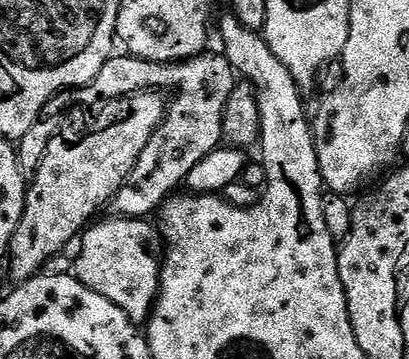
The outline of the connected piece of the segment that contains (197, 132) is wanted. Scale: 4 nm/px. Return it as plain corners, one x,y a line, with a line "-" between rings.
209,50
202,55
194,56
192,60
182,60
176,64
153,64
149,60
128,54
110,56
103,66
103,70
99,70
99,74
90,84
85,84
82,88
71,88
58,92
49,101
44,113
35,122
35,126
31,126
31,130
27,130
27,134
23,134
23,138
16,141
17,161
22,172
32,174
37,171
37,168
43,162
43,154
47,154
47,146
51,142
51,138
55,138
62,131
61,115
64,112
69,112
72,108
89,110
106,100
115,100
118,96
132,96
135,92
166,90
165,88
173,87
177,93
174,94
173,100
171,96
168,101
165,109
165,121
155,130
155,134
151,138
151,142
147,142
143,154
139,154
139,162
135,162
125,187
120,188
111,201
111,208
114,208
114,213
117,216
152,217
152,212
154,215
161,205
180,189
177,187
182,187
185,184
187,174
191,174
192,168
198,162
203,162
203,158
207,158
207,154
211,154
217,148
222,147
223,110
227,110
227,101
231,98
231,90
235,90
235,86
239,83
239,76
233,69
235,67
234,61
228,55
225,56
220,56
219,53

